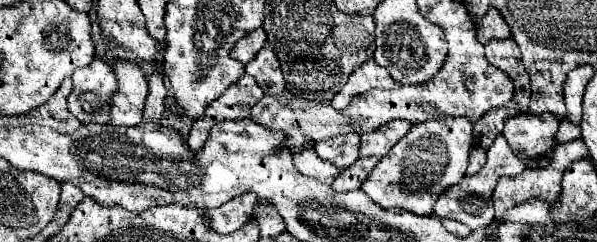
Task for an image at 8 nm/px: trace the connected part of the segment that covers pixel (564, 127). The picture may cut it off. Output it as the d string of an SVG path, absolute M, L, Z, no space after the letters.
M567 120L559 124L559 130L557 130L557 142L565 144L565 142L569 142L569 140L577 140L577 138L581 138L581 134L579 134L579 126L575 126L573 122L567 122Z

